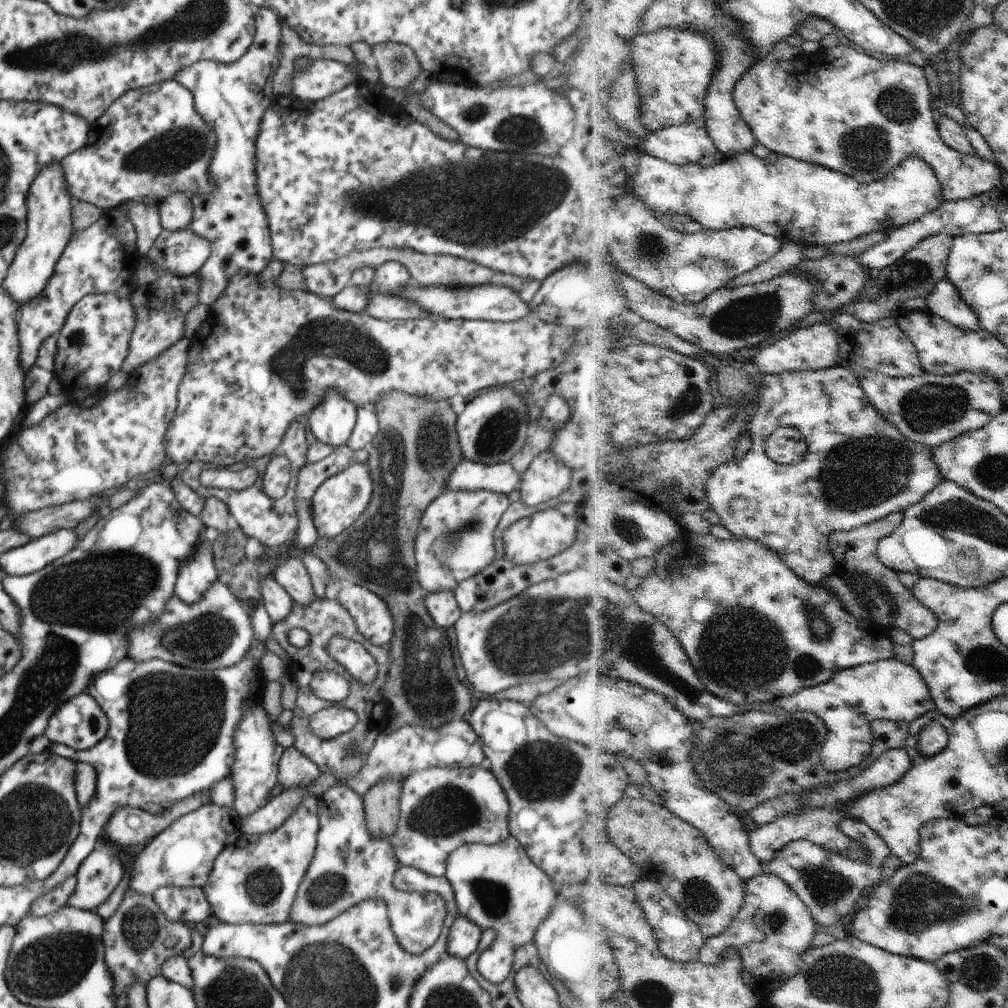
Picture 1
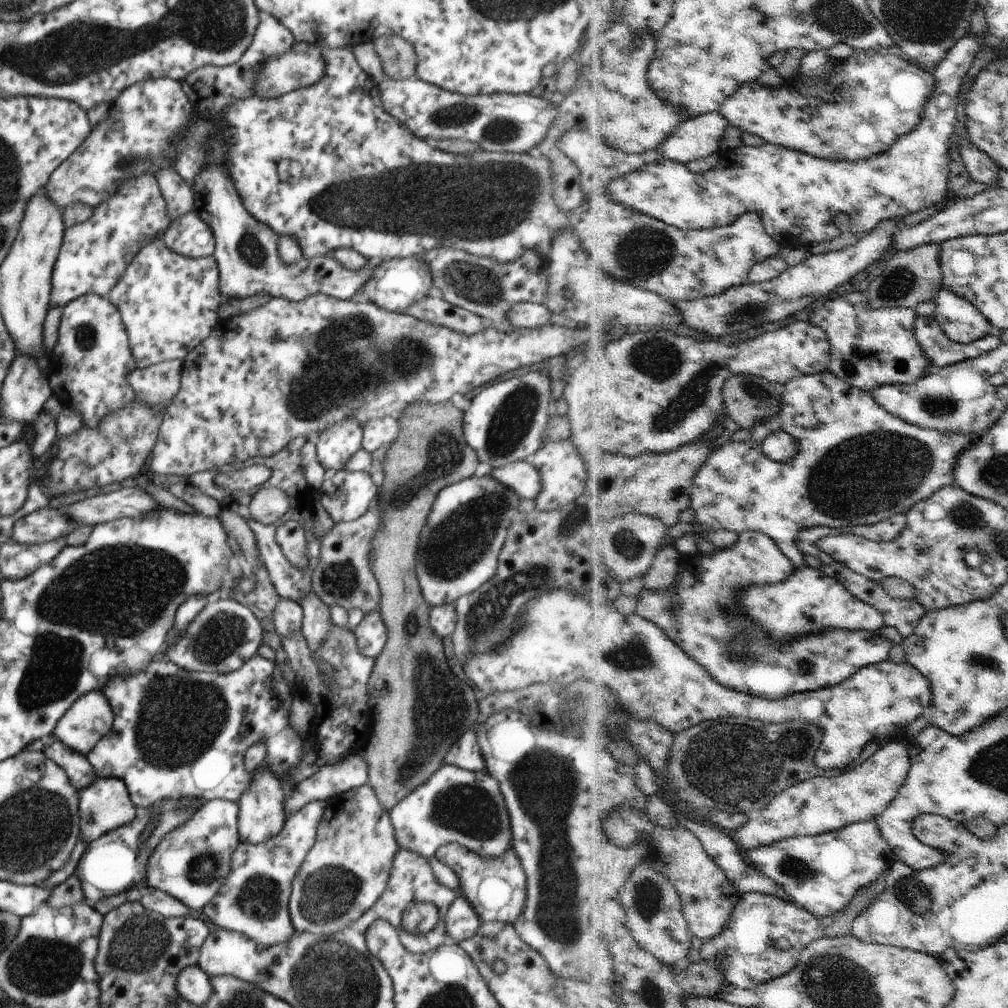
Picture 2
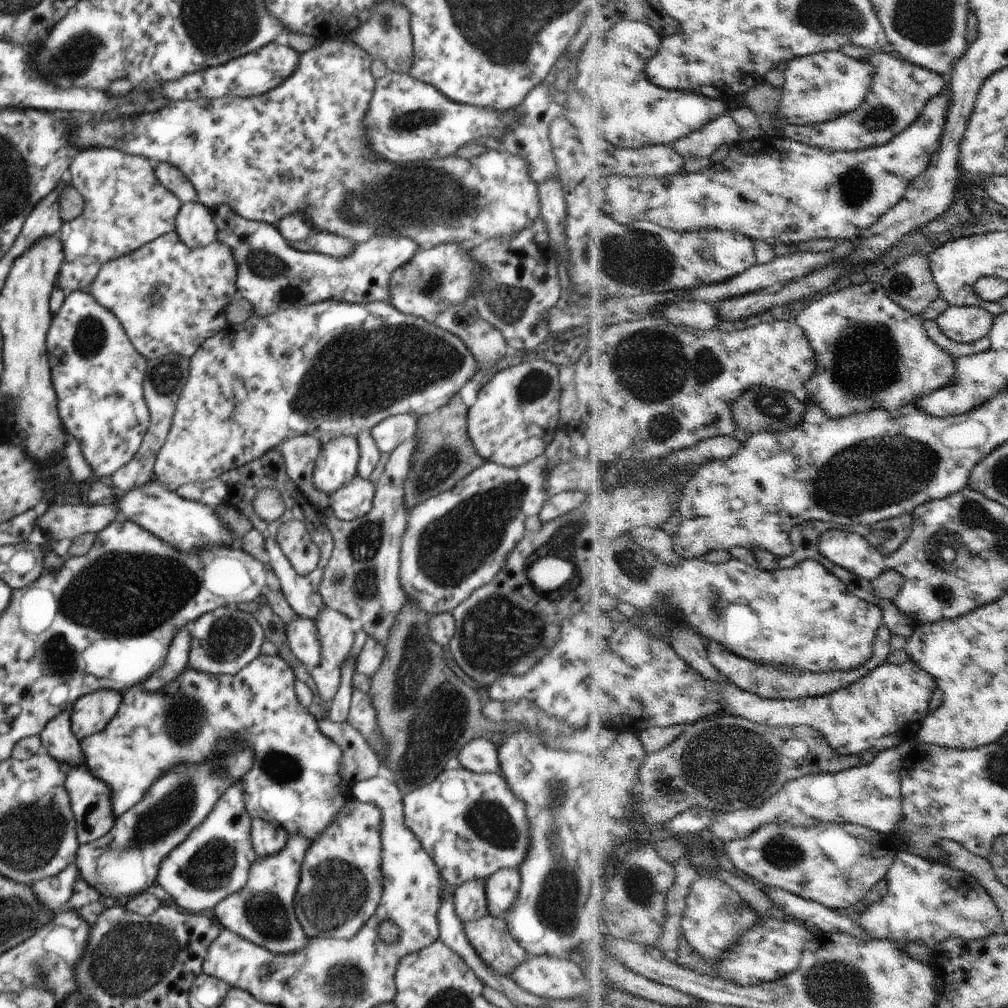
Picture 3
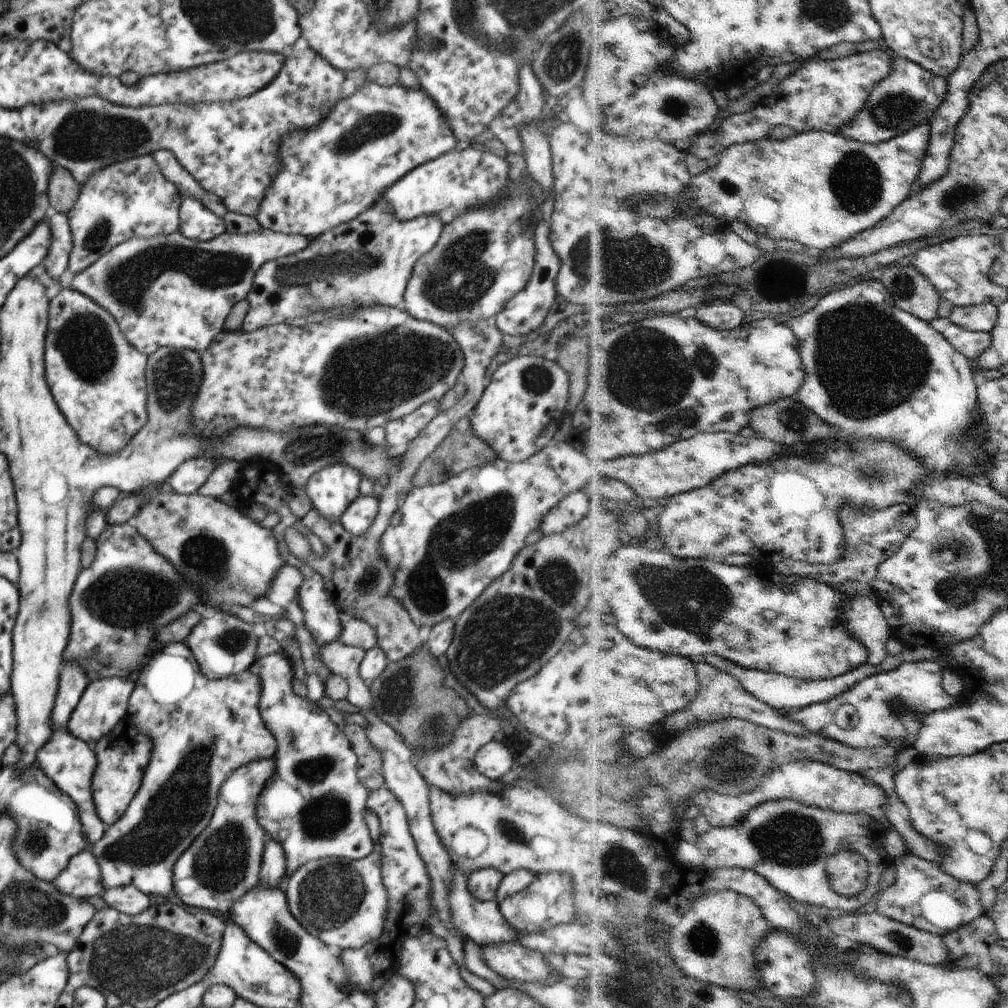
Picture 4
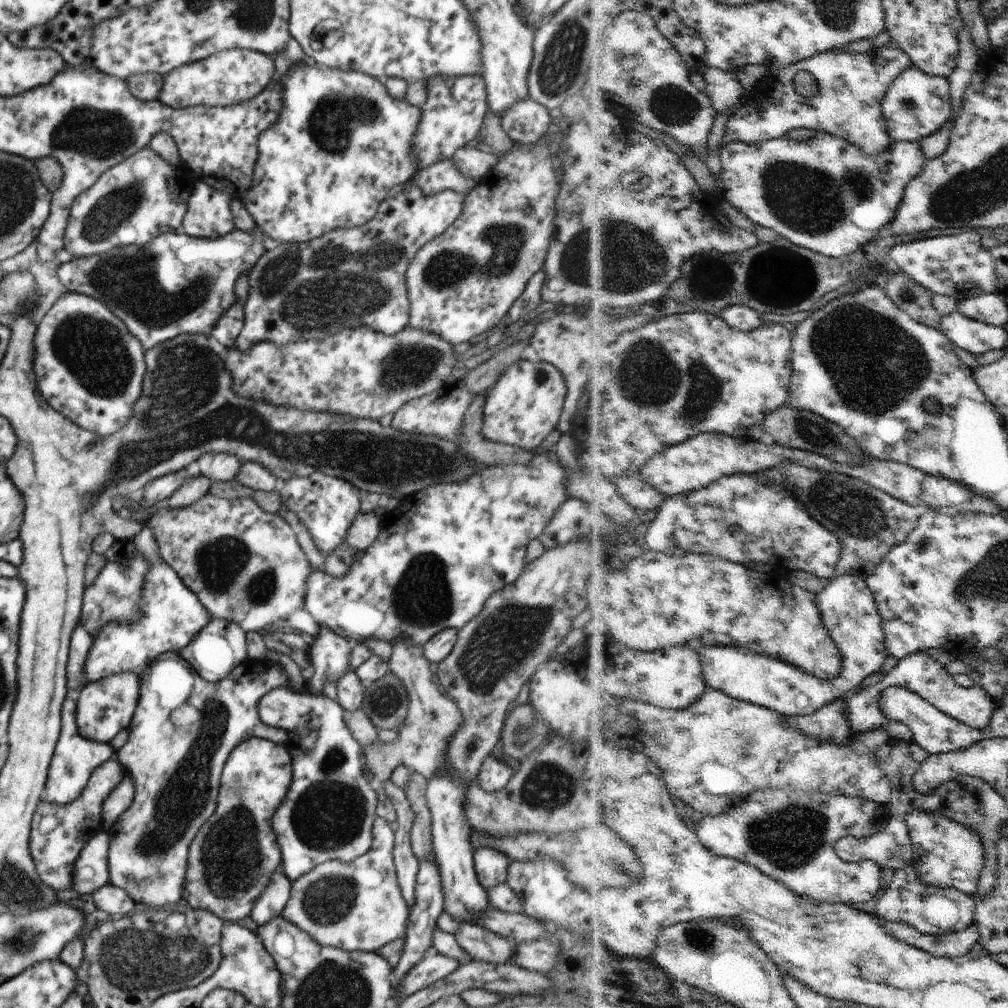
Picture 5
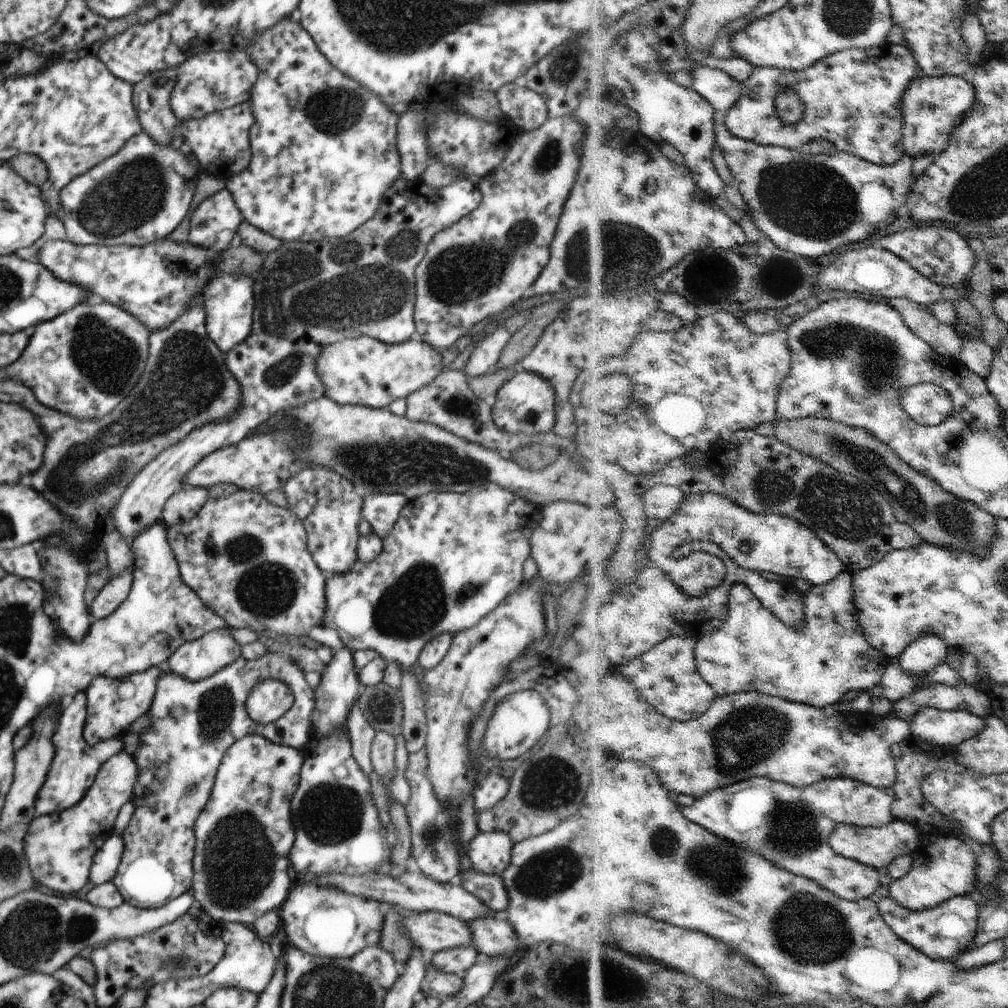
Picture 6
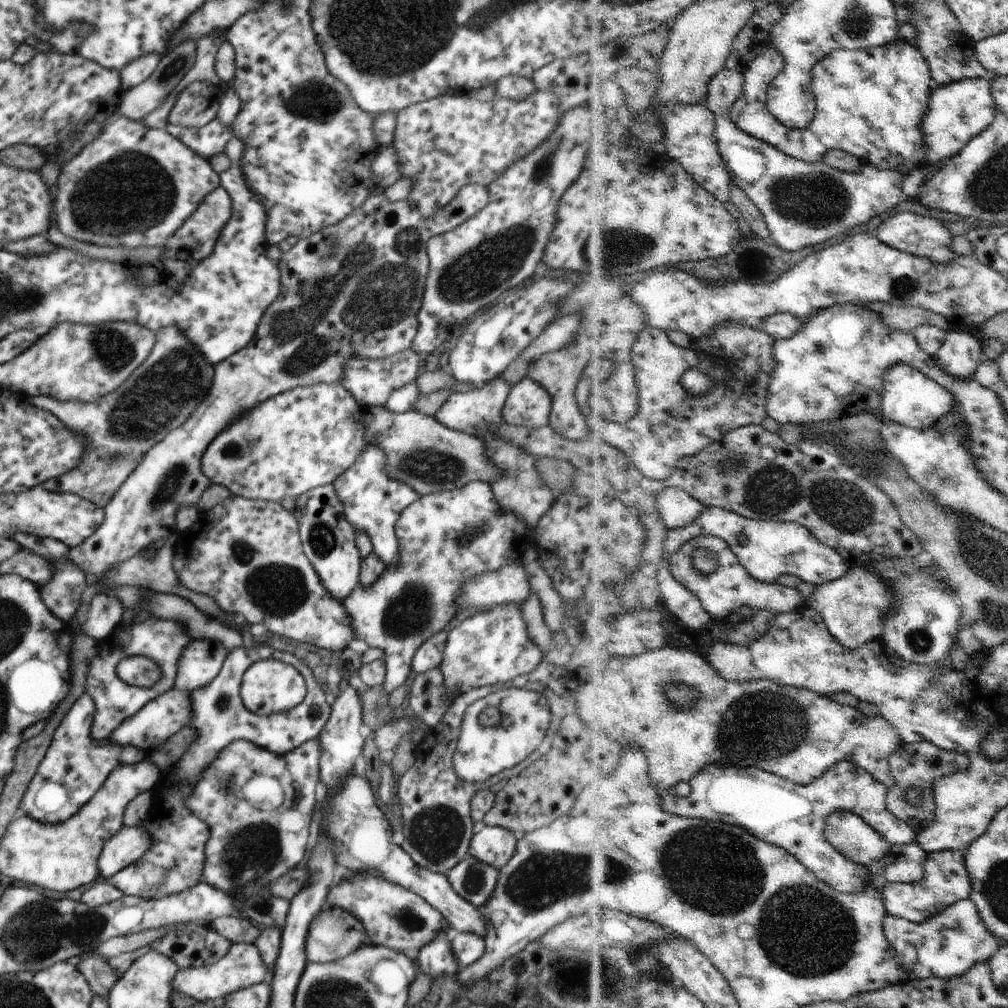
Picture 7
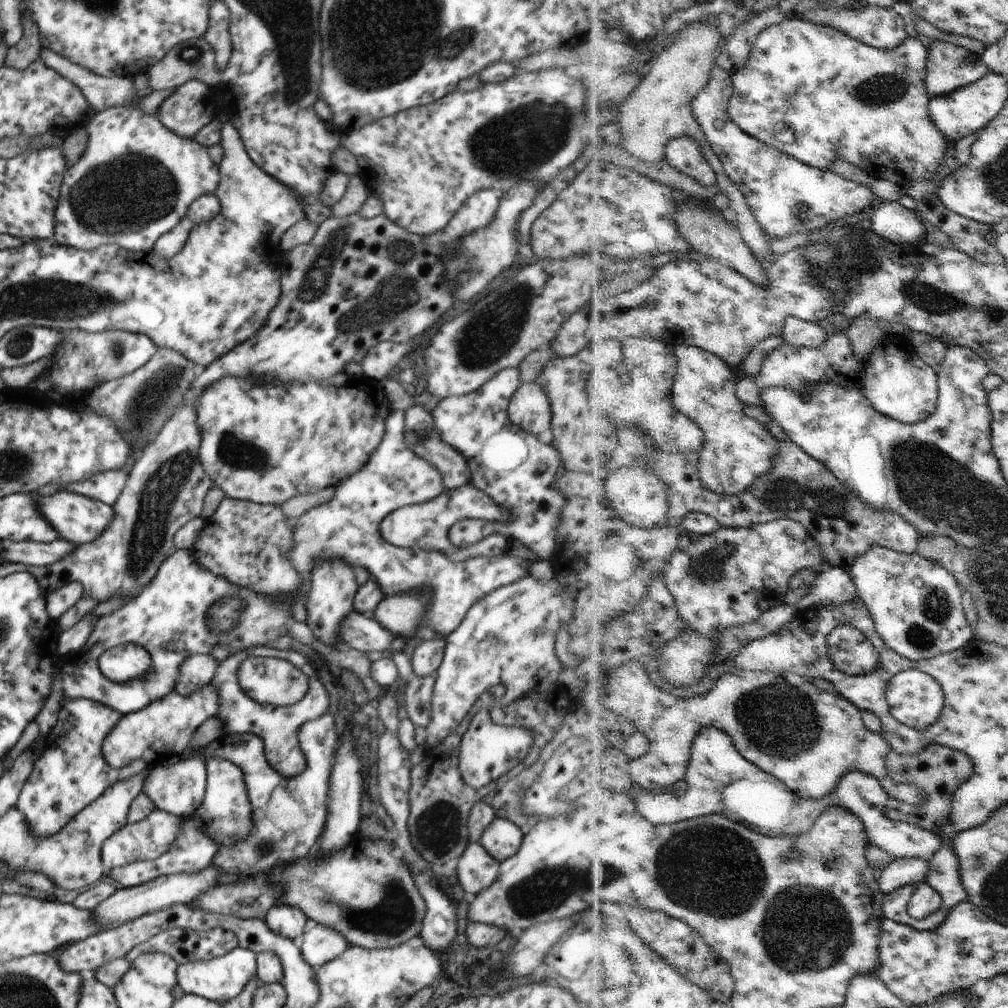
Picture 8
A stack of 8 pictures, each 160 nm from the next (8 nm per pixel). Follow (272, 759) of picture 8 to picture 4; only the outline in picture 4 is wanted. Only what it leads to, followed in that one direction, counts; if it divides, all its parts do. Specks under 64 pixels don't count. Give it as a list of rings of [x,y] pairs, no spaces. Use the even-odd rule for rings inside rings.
[[[175,641],[167,643],[161,649],[155,650],[149,660],[147,660],[147,662],[139,669],[137,674],[139,675],[137,680],[133,682],[133,690],[128,698],[126,712],[127,715],[130,716],[135,730],[139,731],[142,735],[147,735],[151,739],[152,749],[150,752],[150,759],[145,767],[145,772],[143,773],[137,792],[133,795],[131,802],[126,806],[126,809],[119,817],[119,820],[106,826],[102,832],[101,838],[93,844],[87,844],[85,849],[92,853],[96,865],[99,867],[100,883],[102,884],[103,891],[131,885],[147,896],[153,894],[153,896],[162,896],[166,901],[175,901],[173,898],[171,880],[173,863],[189,844],[193,842],[193,839],[203,830],[203,828],[207,826],[216,805],[216,794],[220,784],[236,768],[246,765],[248,762],[271,759],[276,751],[276,740],[267,728],[265,728],[258,713],[257,703],[260,691],[260,680],[257,675],[250,673],[248,670],[226,676],[222,679],[209,680],[201,674],[201,671],[185,642]]]

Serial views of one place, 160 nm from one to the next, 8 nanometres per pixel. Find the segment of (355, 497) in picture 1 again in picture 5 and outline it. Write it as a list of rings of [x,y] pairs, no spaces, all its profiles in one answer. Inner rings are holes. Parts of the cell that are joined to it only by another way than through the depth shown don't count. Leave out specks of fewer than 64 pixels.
[[[373,512],[357,513],[352,523],[348,526],[343,542],[351,550],[363,551],[376,540],[379,534],[380,518]]]

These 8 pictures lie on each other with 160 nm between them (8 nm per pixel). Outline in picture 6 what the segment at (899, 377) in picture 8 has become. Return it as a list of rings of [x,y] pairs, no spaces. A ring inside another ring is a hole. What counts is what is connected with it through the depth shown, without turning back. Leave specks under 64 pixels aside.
[[[919,383],[901,392],[903,408],[919,424],[940,425],[952,415],[952,396],[941,385]]]

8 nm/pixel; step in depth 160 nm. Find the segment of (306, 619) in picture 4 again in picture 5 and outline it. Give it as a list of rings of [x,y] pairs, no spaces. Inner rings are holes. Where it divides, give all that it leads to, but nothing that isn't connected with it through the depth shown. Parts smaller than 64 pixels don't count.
[[[319,626],[317,636],[313,638],[311,646],[307,647],[307,656],[310,665],[313,666],[313,676],[307,684],[307,692],[311,696],[324,694],[323,686],[327,682],[336,684],[341,676],[353,672],[349,668],[349,654],[351,654],[351,642],[333,634],[329,628]]]

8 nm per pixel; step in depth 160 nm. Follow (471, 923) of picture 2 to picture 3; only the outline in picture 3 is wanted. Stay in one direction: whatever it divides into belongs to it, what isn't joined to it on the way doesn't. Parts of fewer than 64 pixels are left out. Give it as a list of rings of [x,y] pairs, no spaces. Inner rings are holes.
[[[484,880],[465,881],[452,890],[453,912],[462,924],[487,914]]]

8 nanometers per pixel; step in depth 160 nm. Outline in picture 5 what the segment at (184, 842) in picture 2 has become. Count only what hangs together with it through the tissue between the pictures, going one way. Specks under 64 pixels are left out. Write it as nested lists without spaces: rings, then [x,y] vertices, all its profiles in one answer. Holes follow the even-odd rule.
[[[261,738],[243,740],[229,752],[218,781],[215,810],[201,824],[188,848],[182,900],[191,909],[211,912],[222,922],[235,922],[250,916],[255,899],[263,894],[269,876],[273,876],[273,872],[281,866],[281,852],[277,846],[277,836],[274,836],[271,828],[271,816],[277,806],[281,806],[281,800],[289,788],[291,759],[285,744],[273,744]]]

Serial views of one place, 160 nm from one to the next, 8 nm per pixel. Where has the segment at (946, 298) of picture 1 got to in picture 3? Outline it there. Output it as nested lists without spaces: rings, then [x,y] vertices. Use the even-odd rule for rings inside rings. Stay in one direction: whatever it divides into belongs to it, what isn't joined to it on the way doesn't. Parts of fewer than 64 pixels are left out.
[[[950,306],[936,321],[951,340],[974,343],[990,334],[996,316],[983,307]]]

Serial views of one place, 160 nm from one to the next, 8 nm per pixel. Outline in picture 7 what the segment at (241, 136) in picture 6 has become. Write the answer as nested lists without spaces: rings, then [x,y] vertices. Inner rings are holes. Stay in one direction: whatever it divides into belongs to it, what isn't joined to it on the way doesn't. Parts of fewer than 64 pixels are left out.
[[[213,119],[202,127],[182,127],[178,139],[199,156],[210,159],[224,152],[226,141],[231,136],[230,122],[226,125],[219,119]]]

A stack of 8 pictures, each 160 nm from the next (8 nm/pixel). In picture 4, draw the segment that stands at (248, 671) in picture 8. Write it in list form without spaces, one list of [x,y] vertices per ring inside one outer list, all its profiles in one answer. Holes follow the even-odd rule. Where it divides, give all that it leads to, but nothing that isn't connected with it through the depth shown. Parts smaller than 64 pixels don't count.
[[[282,652],[273,653],[258,659],[255,659],[248,668],[250,673],[258,676],[260,680],[260,691],[257,703],[258,713],[261,717],[262,723],[265,728],[273,735],[276,740],[276,751],[272,756],[272,763],[274,764],[274,773],[272,777],[269,777],[261,789],[261,792],[256,800],[255,814],[256,821],[259,826],[266,831],[271,839],[276,840],[281,848],[284,850],[285,866],[286,866],[286,878],[296,869],[302,866],[303,863],[308,863],[310,860],[322,859],[322,858],[346,858],[349,860],[360,859],[367,856],[373,849],[372,839],[369,836],[368,828],[365,826],[363,811],[366,808],[366,796],[368,790],[359,782],[356,775],[356,756],[353,749],[350,747],[348,738],[341,732],[335,724],[333,724],[324,711],[314,705],[315,702],[303,699],[297,696],[291,688],[293,680],[292,668],[290,662]]]

